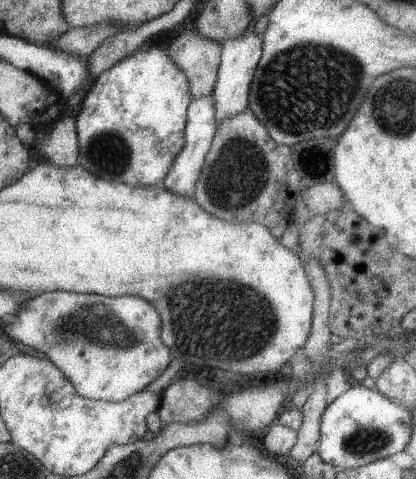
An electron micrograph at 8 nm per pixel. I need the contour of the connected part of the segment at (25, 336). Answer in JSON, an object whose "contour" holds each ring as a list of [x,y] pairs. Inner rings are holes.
{"contour":[[[43,292],[27,300],[23,310],[15,318],[3,321],[3,324],[3,332],[7,334],[5,340],[43,352],[45,358],[71,381],[74,391],[86,399],[123,400],[157,378],[169,364],[169,350],[160,339],[159,314],[141,297],[111,298],[95,293]]]}

